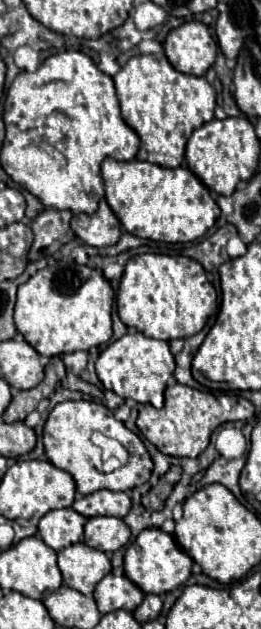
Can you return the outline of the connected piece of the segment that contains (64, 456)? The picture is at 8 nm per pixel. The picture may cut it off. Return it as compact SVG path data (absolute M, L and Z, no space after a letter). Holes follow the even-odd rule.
M87 400L61 402L51 410L51 414L43 426L43 446L45 446L45 454L47 454L49 462L53 466L69 472L77 484L77 492L81 492L81 494L91 494L101 488L123 490L123 492L133 490L135 486L141 486L149 480L151 468L153 468L153 462L151 462L149 452L145 450L141 438L137 434L133 434L131 430L127 430L125 424L119 422L113 416L113 412L107 410L103 404L87 402ZM93 432L101 432L109 438L119 440L129 452L129 462L121 464L117 458L103 462L101 448L97 448L91 442Z

